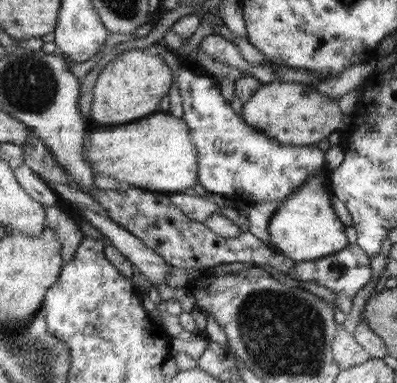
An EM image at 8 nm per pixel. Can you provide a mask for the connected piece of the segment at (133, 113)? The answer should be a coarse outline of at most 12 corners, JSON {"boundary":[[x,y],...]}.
{"boundary":[[124,50],[93,88],[90,125],[160,112],[172,70],[154,51]]}

